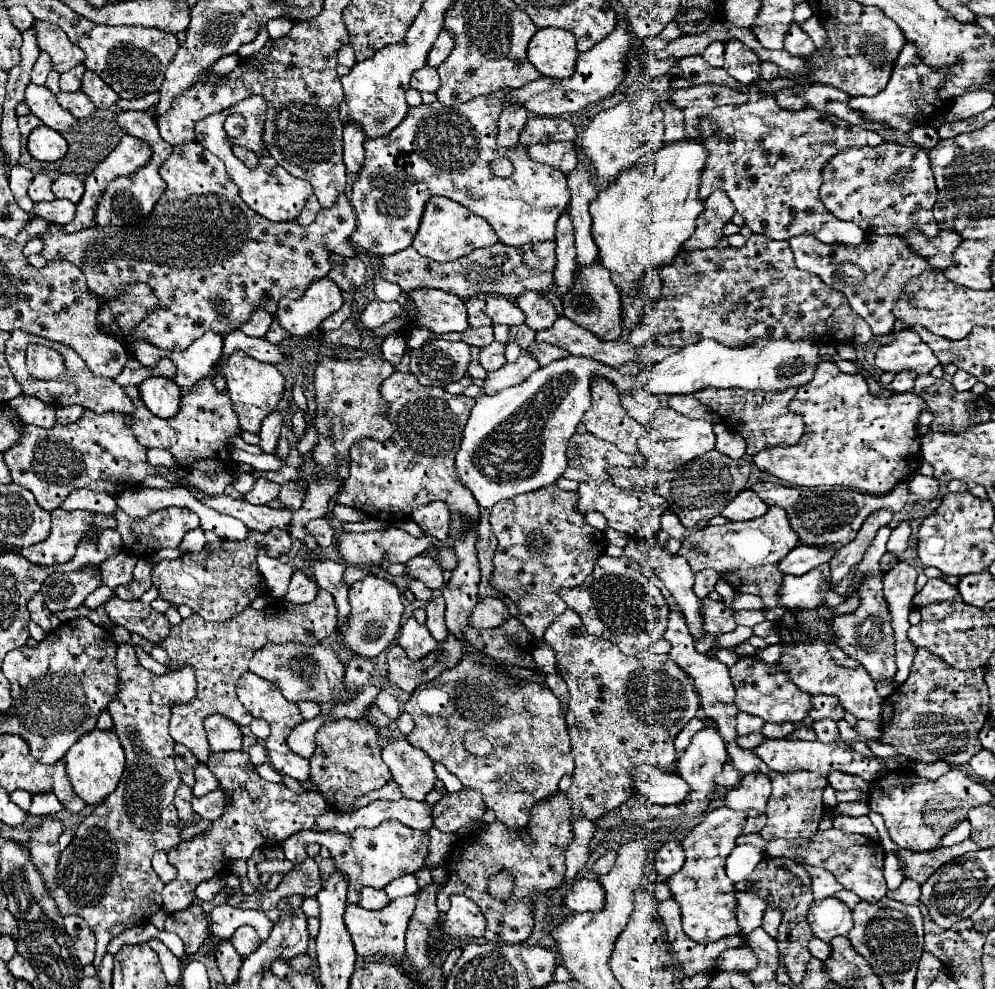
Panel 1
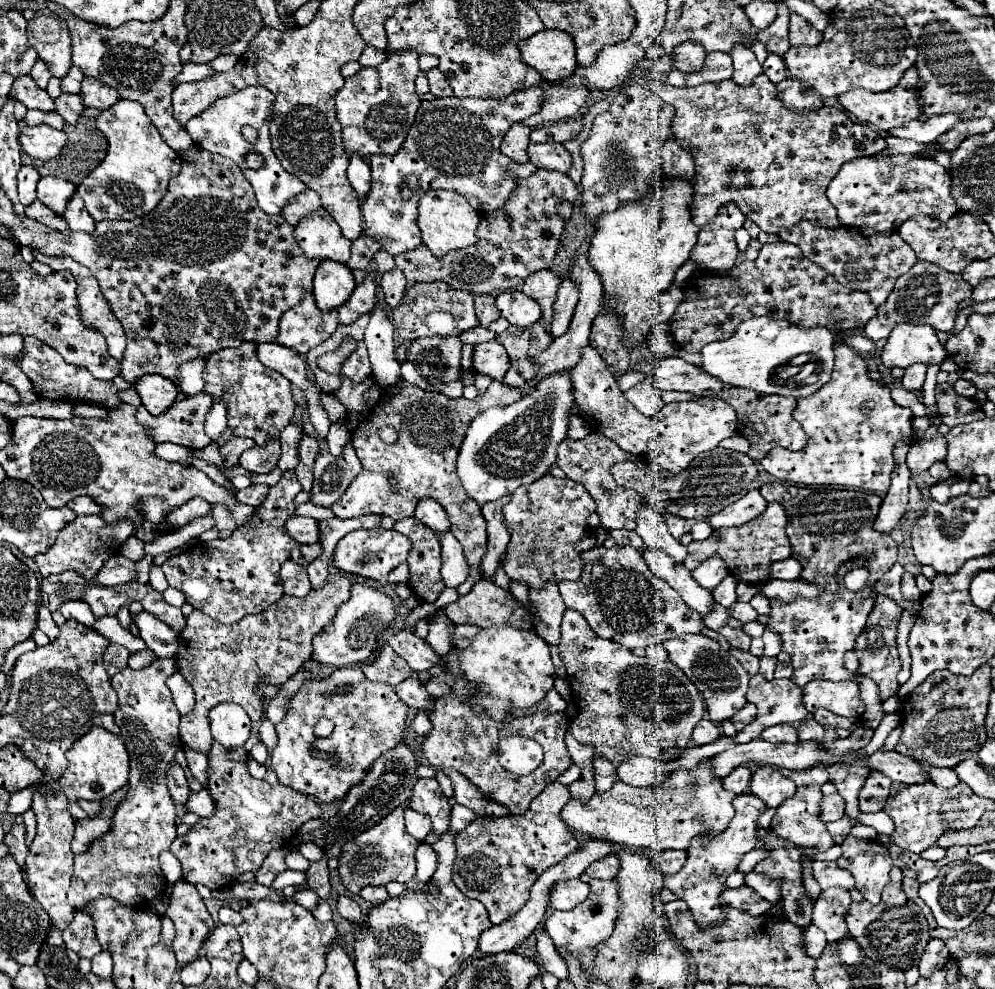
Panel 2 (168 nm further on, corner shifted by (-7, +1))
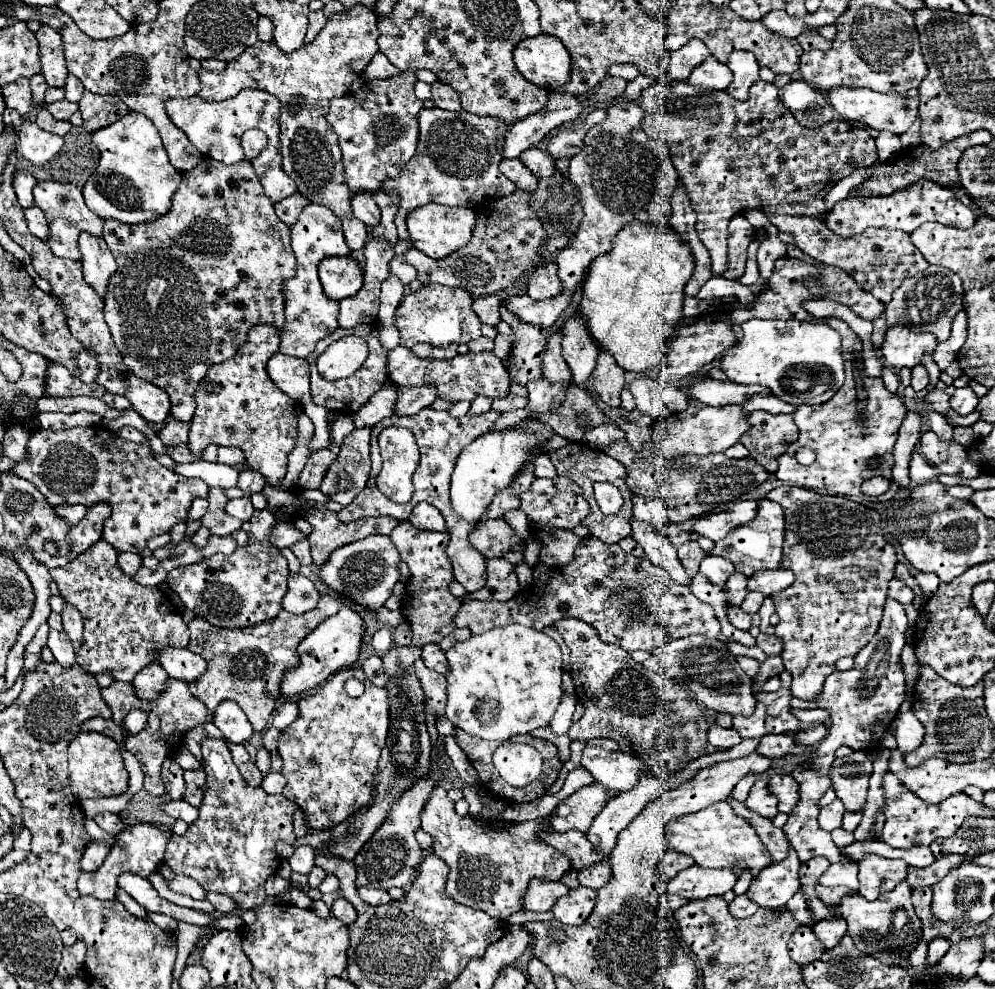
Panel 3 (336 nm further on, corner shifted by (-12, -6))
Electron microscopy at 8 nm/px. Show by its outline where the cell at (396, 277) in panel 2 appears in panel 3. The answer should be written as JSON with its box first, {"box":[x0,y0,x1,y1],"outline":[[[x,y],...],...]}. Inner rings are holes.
{"box":[391,256,417,284],"outline":[[[395,256],[391,260],[391,274],[395,274],[403,284],[409,284],[417,278],[417,270],[403,260],[403,256]]]}

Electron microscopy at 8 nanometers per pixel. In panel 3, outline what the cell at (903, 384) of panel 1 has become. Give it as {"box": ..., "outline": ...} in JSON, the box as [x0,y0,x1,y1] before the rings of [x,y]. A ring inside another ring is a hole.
{"box":[911,366,929,392],"outline":[[[913,366],[913,378],[911,378],[911,386],[913,390],[921,392],[929,386],[929,374],[925,370],[925,366]]]}

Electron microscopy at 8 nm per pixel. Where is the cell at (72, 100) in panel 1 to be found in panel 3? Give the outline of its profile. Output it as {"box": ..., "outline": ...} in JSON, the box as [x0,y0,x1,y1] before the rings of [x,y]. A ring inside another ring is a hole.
{"box":[45,100,77,120],"outline":[[[61,100],[61,102],[53,102],[53,104],[45,104],[45,110],[49,110],[53,114],[53,118],[57,120],[69,120],[69,116],[73,112],[77,112],[77,104],[73,102],[67,102],[67,100]]]}

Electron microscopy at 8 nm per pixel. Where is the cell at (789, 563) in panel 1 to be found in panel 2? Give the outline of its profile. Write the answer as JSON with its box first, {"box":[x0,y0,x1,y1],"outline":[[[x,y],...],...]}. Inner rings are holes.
{"box":[770,557,802,579],"outline":[[[796,557],[776,561],[770,567],[770,577],[774,579],[798,579],[800,573],[802,573],[802,563]]]}

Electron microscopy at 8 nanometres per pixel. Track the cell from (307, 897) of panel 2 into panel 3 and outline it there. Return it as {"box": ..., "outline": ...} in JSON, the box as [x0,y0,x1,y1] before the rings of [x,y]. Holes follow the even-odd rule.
{"box":[289,886,313,908],"outline":[[[289,886],[289,902],[299,908],[311,908],[313,904],[313,900],[299,886]]]}

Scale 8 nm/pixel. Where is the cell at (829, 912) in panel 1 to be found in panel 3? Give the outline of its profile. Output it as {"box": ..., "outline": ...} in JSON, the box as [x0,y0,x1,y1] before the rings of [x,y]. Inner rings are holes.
{"box":[813,912,847,950],"outline":[[[831,912],[825,920],[821,920],[813,926],[813,932],[821,940],[821,944],[827,950],[831,950],[841,940],[841,936],[847,932],[847,922],[841,918],[841,914]]]}

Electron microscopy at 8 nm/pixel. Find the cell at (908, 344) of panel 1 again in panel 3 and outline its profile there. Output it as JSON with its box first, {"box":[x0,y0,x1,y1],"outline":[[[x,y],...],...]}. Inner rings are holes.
{"box":[881,322,937,368],"outline":[[[895,322],[887,328],[881,352],[889,368],[913,368],[915,364],[921,362],[921,356],[931,354],[935,346],[937,340],[933,338],[933,334],[917,334],[907,326]]]}

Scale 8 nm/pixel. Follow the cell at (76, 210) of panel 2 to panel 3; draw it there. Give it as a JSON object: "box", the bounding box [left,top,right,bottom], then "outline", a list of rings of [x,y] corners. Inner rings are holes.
{"box":[79,232,117,298],"outline":[[[85,232],[79,236],[79,246],[83,254],[81,264],[83,264],[85,282],[89,282],[89,286],[103,298],[107,294],[109,280],[117,270],[117,262],[103,238]]]}

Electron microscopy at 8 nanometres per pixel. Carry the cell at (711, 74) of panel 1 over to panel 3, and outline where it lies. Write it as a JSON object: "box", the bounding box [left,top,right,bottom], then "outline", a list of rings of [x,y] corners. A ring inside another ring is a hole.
{"box":[669,40,709,80],"outline":[[[689,40],[679,50],[671,52],[669,76],[673,80],[687,80],[697,64],[701,64],[709,56],[707,46],[701,40]]]}

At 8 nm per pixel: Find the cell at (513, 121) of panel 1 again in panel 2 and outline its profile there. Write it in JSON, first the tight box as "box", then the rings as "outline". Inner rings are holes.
{"box":[500,123,530,163],"outline":[[[516,123],[508,129],[508,133],[502,139],[500,151],[504,155],[508,155],[512,161],[516,163],[526,163],[528,155],[526,155],[526,147],[530,145],[530,127],[524,123]]]}

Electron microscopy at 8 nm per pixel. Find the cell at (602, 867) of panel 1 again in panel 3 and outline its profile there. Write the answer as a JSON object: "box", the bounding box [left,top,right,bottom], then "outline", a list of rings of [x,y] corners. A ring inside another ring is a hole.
{"box":[579,862,611,890],"outline":[[[597,862],[597,864],[591,864],[583,870],[579,870],[579,884],[581,886],[587,886],[587,888],[593,888],[593,890],[599,890],[601,886],[605,886],[609,882],[609,876],[611,876],[611,866],[609,862]]]}

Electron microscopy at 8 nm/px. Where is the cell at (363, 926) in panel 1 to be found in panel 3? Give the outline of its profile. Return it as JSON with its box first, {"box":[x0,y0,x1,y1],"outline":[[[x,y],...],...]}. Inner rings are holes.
{"box":[331,898,357,926],"outline":[[[337,898],[337,900],[333,902],[333,906],[331,906],[331,914],[333,914],[335,918],[339,918],[341,922],[345,922],[347,926],[357,918],[353,904],[347,902],[345,898]]]}

